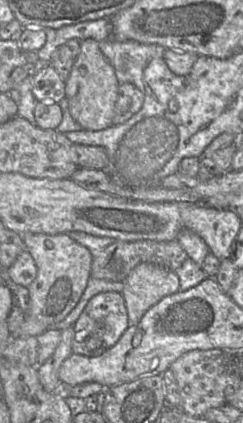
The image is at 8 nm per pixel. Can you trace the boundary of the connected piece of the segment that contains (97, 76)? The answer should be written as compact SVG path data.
M85 39L66 81L66 100L73 119L83 130L100 131L113 125L119 82L114 67L105 58L99 42Z

